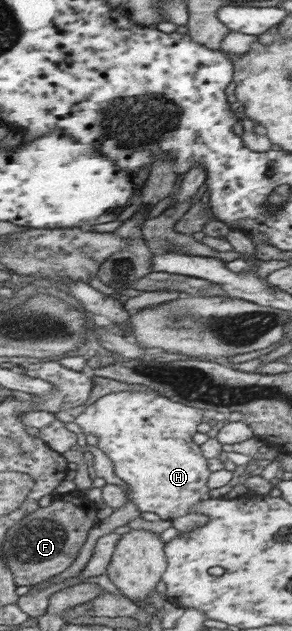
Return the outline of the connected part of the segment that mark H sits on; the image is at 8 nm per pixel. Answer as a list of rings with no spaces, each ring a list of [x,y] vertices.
[[[145,390],[142,392],[119,392],[111,393],[96,399],[94,402],[86,402],[85,410],[79,413],[73,420],[79,427],[80,431],[86,435],[95,435],[97,437],[96,447],[109,457],[114,474],[127,484],[127,491],[131,501],[136,505],[139,513],[149,511],[157,514],[161,520],[171,521],[176,517],[181,517],[190,512],[192,505],[201,500],[209,499],[209,470],[208,458],[203,455],[201,445],[197,445],[197,429],[201,429],[201,421],[205,421],[205,409],[197,409],[195,406],[188,406],[181,402],[171,401],[168,397],[163,397],[156,392]]]

